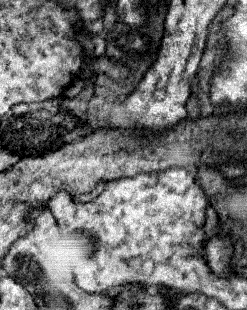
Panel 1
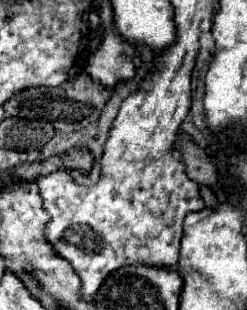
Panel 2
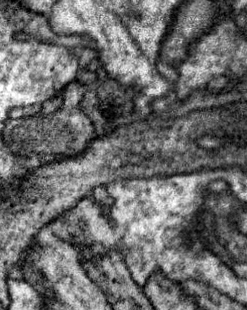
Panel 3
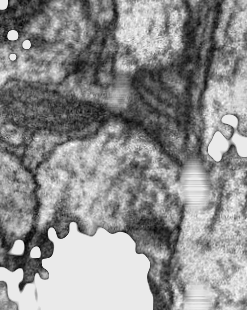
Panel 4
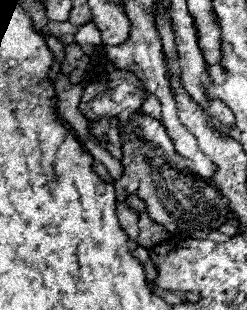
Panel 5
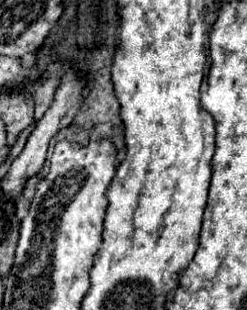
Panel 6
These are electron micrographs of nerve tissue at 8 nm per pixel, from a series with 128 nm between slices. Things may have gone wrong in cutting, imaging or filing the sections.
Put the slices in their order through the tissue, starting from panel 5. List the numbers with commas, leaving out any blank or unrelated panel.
5, 3, 1, 2, 4, 6

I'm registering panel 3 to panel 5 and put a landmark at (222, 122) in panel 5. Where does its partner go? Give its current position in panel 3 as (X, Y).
(40, 214)

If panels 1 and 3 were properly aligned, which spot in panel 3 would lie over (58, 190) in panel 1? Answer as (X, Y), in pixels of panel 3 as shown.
(58, 188)

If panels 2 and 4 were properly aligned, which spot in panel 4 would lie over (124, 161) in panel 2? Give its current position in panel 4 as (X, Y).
(123, 160)

